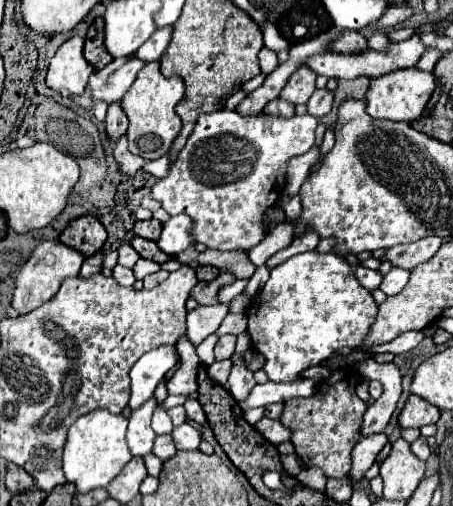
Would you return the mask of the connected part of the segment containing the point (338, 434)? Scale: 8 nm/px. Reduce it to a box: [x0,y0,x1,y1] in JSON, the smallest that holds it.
[281,370,367,480]

